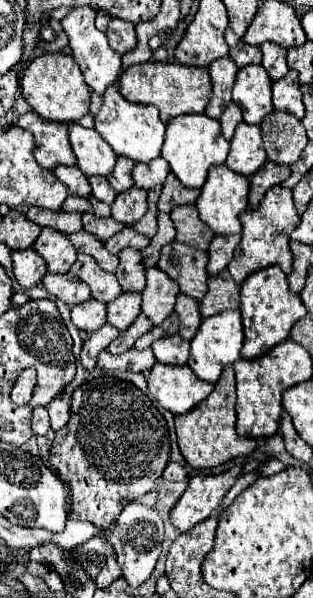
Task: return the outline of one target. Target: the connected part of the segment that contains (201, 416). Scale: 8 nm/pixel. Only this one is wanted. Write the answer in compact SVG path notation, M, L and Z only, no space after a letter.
M224 368L220 380L216 382L216 388L212 390L212 396L208 400L202 400L192 412L186 412L184 416L176 416L176 434L178 434L178 446L184 456L184 460L192 468L214 468L220 466L232 458L248 456L256 448L254 438L242 438L236 432L236 380L234 380L234 368Z

